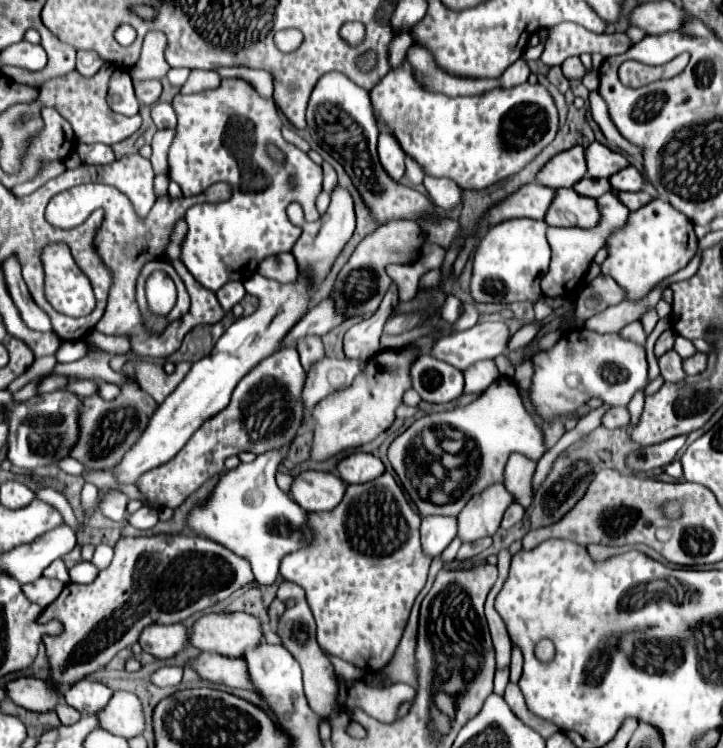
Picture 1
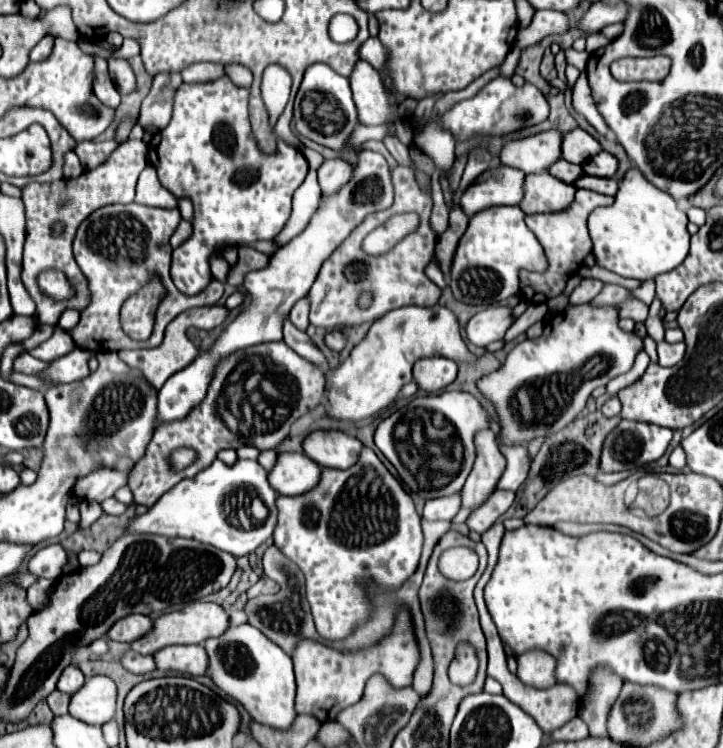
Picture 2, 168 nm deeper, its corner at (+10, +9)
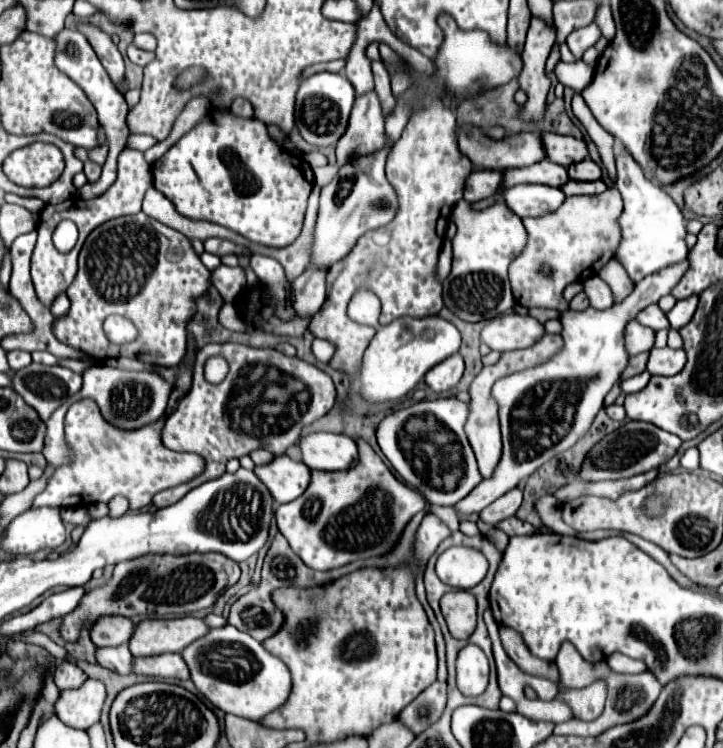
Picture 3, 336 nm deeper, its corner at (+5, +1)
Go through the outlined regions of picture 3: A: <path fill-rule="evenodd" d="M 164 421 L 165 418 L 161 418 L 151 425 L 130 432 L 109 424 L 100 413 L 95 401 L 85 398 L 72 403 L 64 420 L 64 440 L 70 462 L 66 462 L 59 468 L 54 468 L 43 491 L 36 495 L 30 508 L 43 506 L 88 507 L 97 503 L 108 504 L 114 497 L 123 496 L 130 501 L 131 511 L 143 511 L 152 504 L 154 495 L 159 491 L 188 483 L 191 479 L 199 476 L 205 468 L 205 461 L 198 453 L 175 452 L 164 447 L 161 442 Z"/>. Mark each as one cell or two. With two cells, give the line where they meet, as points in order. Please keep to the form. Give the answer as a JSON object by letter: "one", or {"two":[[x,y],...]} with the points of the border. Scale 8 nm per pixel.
{"A":"one"}

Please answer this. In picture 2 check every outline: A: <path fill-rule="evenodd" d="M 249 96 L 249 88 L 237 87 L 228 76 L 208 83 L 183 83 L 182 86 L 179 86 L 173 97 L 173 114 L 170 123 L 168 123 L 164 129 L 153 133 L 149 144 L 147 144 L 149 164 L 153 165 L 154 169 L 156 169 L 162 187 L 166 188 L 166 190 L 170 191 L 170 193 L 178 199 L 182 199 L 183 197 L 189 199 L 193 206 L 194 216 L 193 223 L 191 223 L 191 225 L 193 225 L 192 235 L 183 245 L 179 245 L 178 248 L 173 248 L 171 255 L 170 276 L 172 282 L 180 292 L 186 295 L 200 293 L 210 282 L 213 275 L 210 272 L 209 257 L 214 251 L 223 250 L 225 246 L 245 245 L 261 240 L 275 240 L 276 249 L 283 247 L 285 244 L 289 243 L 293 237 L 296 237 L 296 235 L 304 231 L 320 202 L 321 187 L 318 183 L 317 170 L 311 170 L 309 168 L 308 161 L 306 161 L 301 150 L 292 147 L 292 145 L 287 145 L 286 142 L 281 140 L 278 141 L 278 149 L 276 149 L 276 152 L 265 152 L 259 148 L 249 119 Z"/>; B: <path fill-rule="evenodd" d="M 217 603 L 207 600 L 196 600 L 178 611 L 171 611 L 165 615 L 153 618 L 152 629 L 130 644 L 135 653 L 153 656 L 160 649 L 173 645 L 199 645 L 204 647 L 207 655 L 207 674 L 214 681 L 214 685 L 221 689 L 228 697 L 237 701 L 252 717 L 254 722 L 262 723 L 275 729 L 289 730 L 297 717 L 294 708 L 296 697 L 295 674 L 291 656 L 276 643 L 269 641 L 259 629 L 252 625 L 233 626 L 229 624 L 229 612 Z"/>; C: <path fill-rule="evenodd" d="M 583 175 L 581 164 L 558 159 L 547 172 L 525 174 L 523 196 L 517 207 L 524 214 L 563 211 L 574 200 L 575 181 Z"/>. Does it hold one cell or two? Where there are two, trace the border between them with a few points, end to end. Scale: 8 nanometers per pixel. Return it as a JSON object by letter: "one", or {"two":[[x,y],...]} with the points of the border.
{"A":{"two":[[310,169],[292,193],[290,214],[275,239]]},"B":{"two":[[229,624],[219,635],[210,636],[201,644]]},"C":{"two":[[547,172],[560,180],[572,184]]}}

